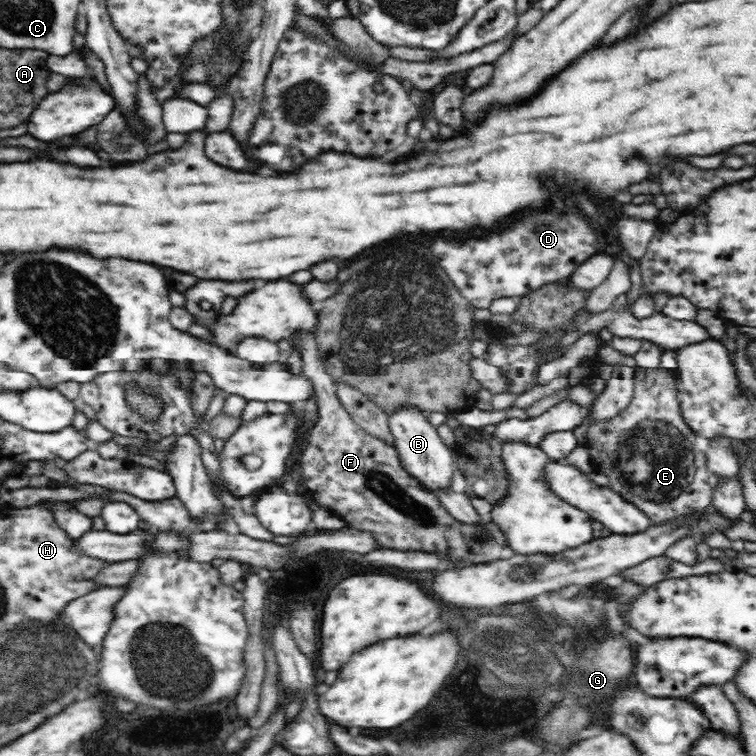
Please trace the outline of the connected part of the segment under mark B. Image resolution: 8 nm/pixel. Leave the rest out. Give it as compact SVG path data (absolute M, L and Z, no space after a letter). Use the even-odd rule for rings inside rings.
M402 405L388 415L390 432L394 435L394 448L398 451L402 467L406 467L406 471L410 471L432 494L442 487L448 487L452 473L456 471L456 462L451 448L442 441L438 429L424 415L423 410L412 405Z

